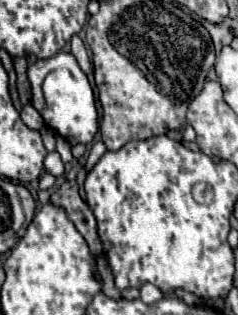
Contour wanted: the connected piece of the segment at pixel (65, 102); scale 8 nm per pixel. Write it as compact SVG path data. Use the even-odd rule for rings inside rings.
M59 52L49 60L37 60L29 66L29 82L33 92L33 106L43 116L45 124L63 136L71 146L89 144L99 130L99 114L95 106L93 88L69 52Z

